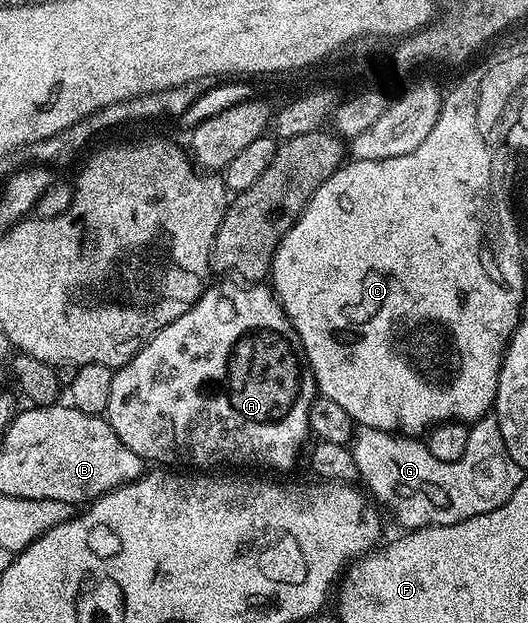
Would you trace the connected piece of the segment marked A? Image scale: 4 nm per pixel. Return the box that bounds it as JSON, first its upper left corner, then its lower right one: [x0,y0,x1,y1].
[104,280,316,471]

